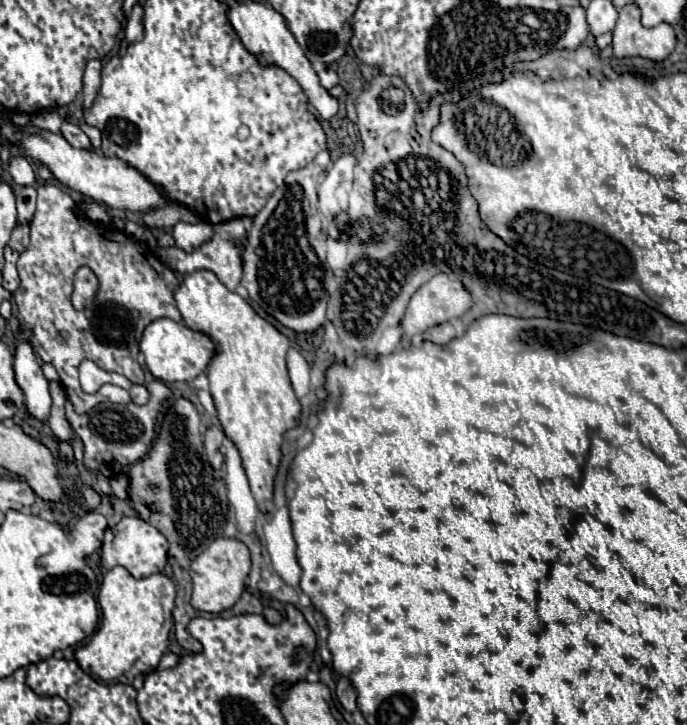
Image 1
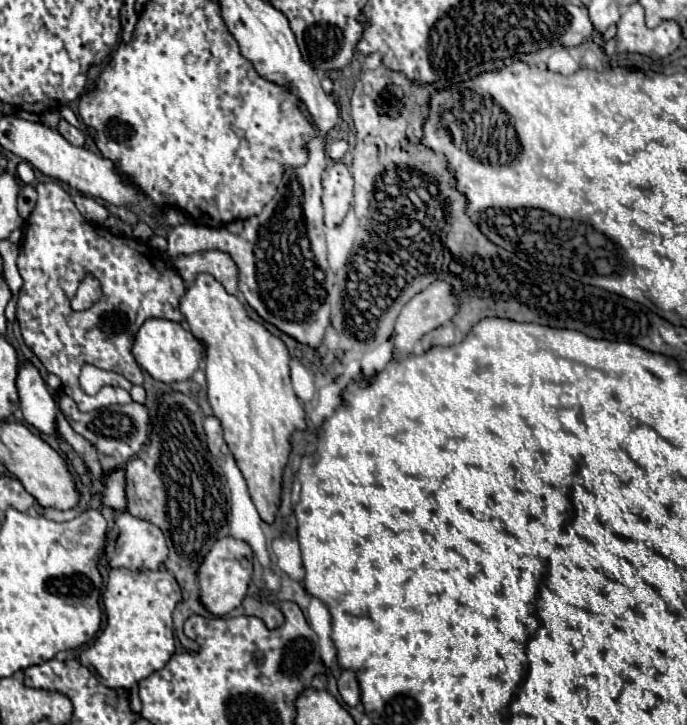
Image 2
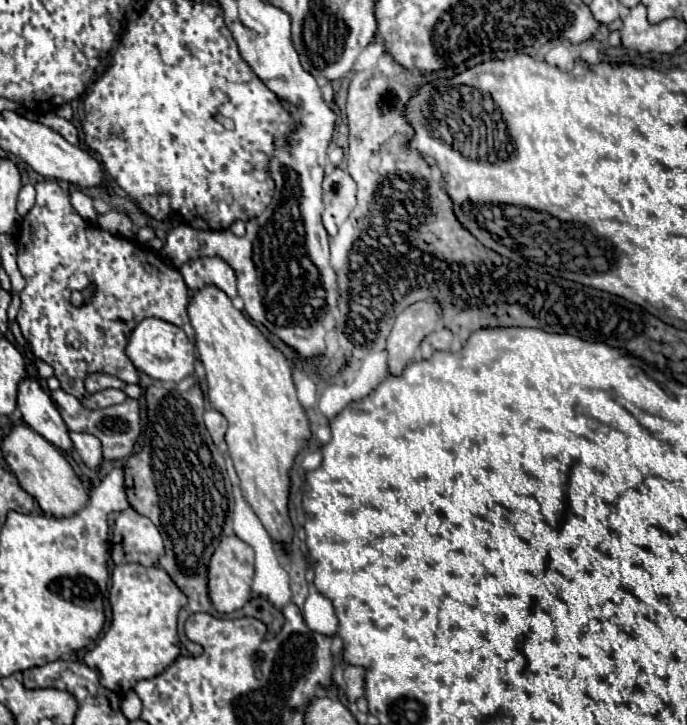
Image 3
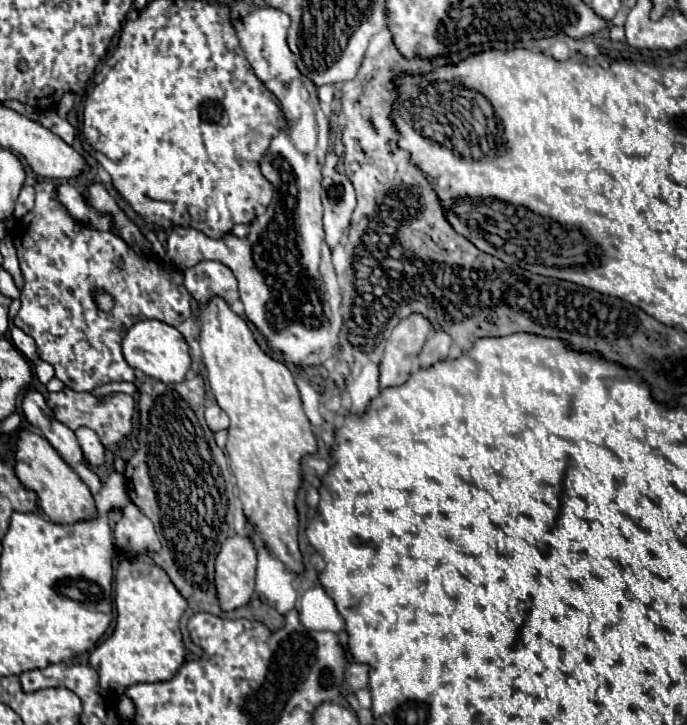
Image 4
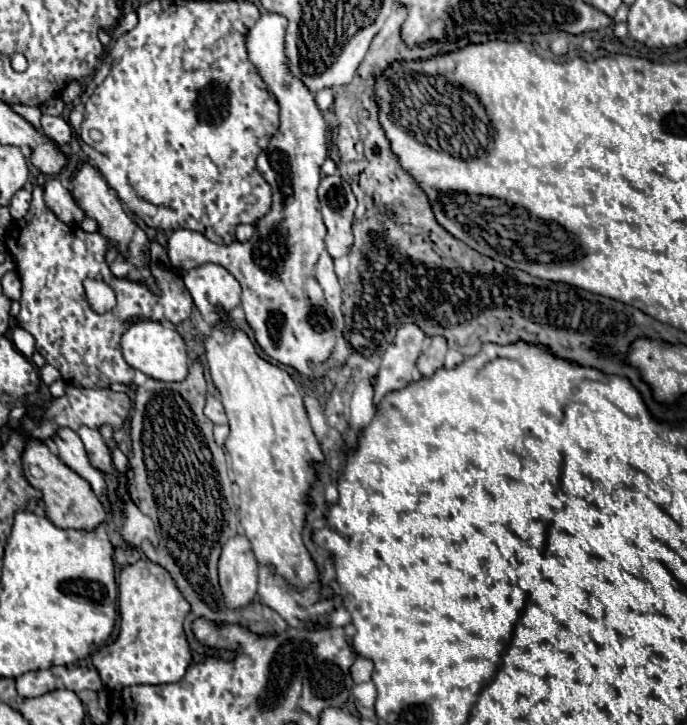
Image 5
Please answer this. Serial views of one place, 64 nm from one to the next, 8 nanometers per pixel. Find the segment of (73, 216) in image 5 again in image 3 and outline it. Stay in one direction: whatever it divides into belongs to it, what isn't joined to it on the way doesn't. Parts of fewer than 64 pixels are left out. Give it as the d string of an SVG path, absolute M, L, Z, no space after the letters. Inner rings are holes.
M72 190L72 192L70 192L70 204L74 206L74 210L76 210L84 220L88 220L88 222L94 222L94 220L96 220L98 212L96 212L94 206L92 206L92 198L88 198L86 194L82 194L80 190Z

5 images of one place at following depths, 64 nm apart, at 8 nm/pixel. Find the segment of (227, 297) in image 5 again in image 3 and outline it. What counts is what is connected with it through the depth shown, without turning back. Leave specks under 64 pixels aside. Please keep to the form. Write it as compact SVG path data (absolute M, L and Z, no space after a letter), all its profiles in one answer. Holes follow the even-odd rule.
M198 258L180 268L184 282L190 290L202 290L206 286L220 288L228 298L236 298L234 270L222 258Z

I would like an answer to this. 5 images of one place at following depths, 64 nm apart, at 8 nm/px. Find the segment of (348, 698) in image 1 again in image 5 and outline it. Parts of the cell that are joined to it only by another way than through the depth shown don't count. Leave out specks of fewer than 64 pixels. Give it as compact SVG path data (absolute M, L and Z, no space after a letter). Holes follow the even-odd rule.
M356 658L356 662L352 664L350 668L350 674L352 674L352 680L354 684L362 684L362 682L370 682L370 676L372 676L372 660L368 658Z

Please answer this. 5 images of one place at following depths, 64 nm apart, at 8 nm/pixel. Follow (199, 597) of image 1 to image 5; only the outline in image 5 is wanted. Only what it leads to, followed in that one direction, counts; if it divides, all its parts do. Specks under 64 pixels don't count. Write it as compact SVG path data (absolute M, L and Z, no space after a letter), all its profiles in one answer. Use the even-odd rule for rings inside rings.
M238 534L224 544L218 574L228 608L242 608L254 600L258 590L258 562L246 536Z

